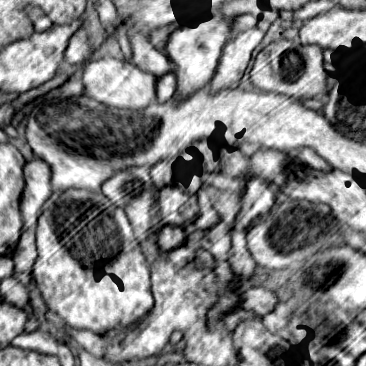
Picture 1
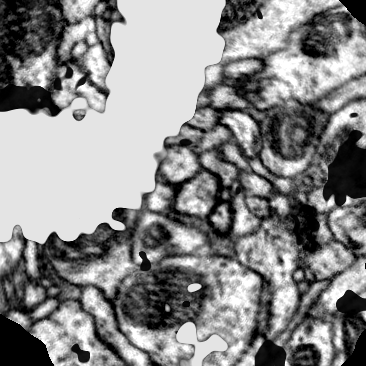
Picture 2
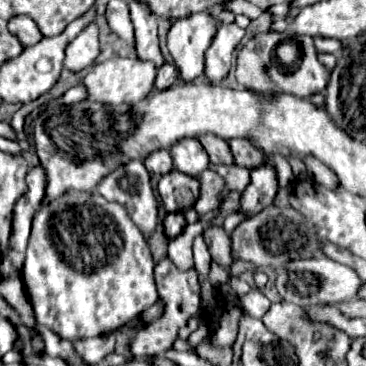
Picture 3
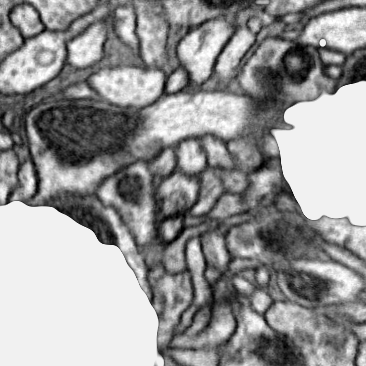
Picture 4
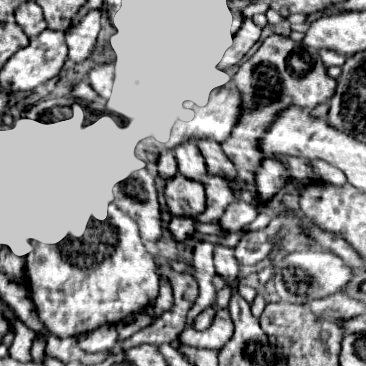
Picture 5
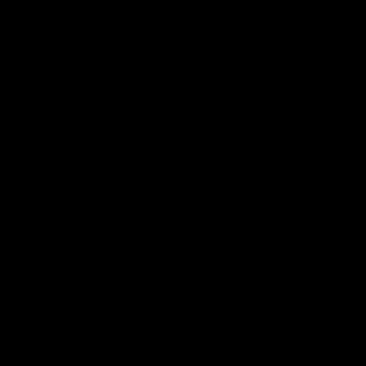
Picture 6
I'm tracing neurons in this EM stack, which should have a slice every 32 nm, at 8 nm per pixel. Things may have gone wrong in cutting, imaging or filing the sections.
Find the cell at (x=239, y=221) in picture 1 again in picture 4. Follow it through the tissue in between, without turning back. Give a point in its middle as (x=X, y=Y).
(x=267, y=183)

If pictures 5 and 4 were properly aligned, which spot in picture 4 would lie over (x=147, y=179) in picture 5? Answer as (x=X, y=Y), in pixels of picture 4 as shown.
(x=147, y=177)

